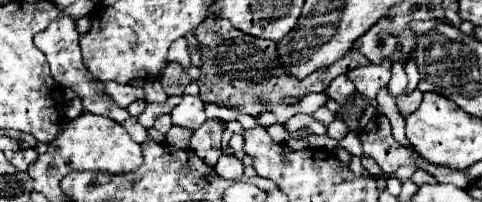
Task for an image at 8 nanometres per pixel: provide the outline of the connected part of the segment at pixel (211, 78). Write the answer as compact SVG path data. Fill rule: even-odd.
M209 16L195 32L197 40L203 46L201 52L201 78L197 80L199 96L203 102L213 102L219 106L237 106L241 112L247 110L263 110L267 106L279 104L285 96L297 96L297 94L309 94L309 92L323 92L327 88L327 82L337 78L339 74L349 72L357 66L367 66L369 60L353 48L353 52L345 54L341 60L337 60L333 66L313 72L313 76L305 80L295 80L287 72L283 72L283 66L277 62L277 50L275 42L271 40L259 40L255 36L249 36L245 32L237 32L231 22L227 20L215 20L215 16Z

